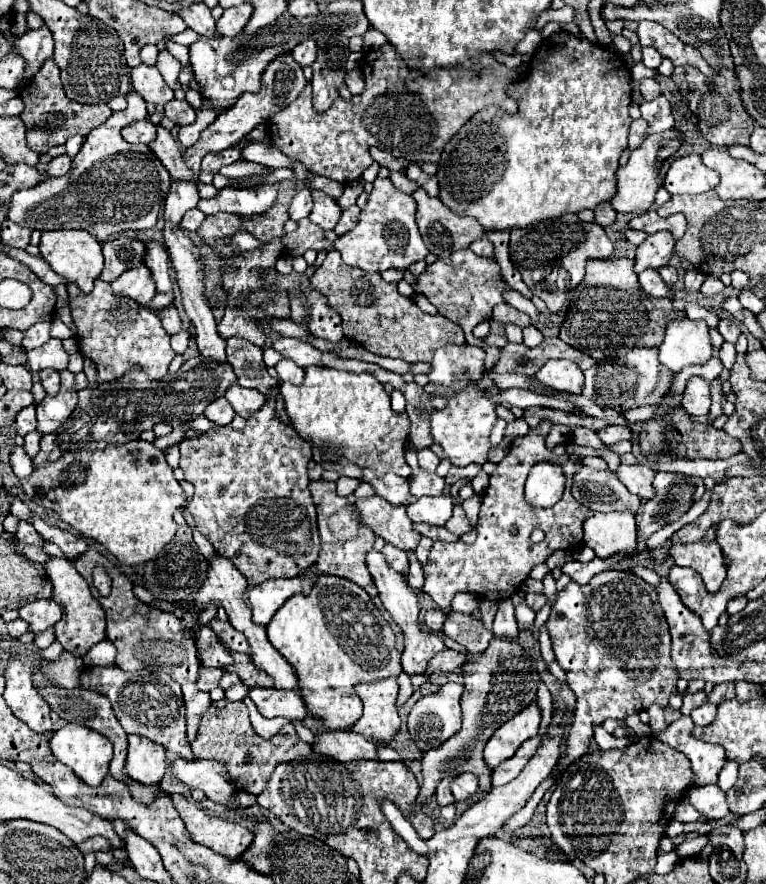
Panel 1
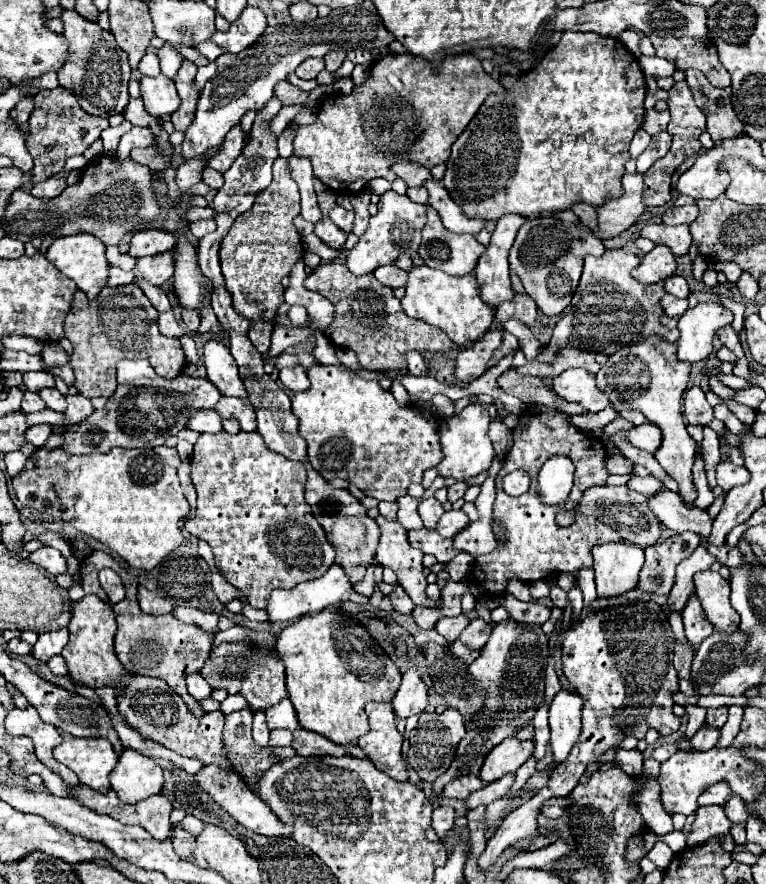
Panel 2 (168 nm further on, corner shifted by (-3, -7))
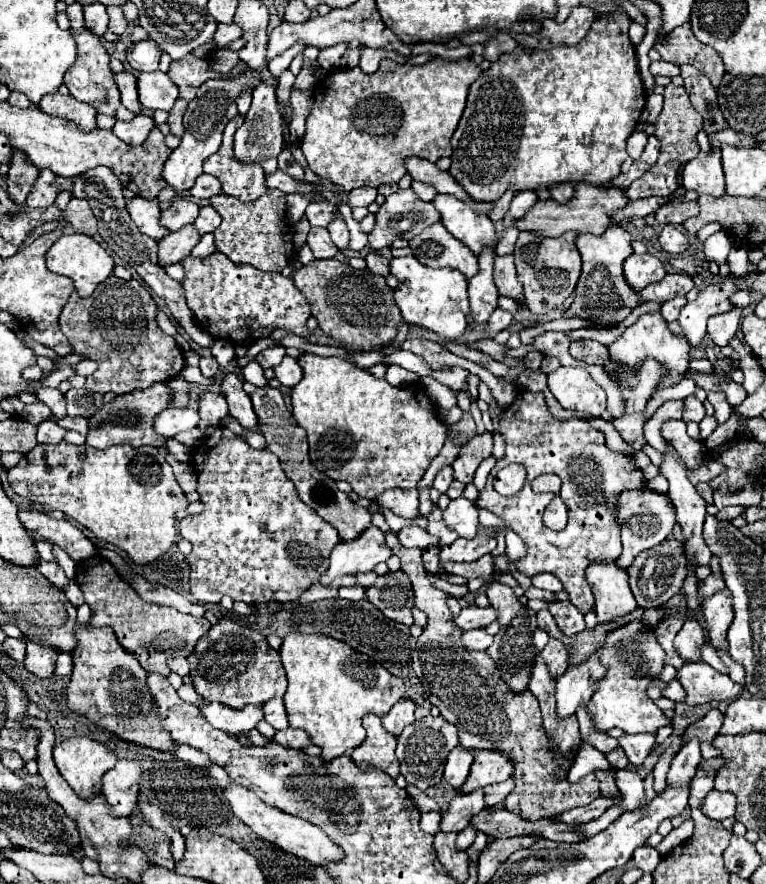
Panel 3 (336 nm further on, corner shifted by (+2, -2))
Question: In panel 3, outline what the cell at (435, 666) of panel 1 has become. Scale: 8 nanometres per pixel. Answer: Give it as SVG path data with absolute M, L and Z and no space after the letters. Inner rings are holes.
M485 629L477 631L465 631L463 633L463 643L469 649L487 649L493 643L493 637Z

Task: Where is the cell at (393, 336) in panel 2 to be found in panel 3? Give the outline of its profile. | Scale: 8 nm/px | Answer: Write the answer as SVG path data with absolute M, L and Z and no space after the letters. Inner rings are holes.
M315 259L295 271L293 281L307 297L311 313L325 335L347 343L353 351L373 351L375 347L385 347L395 341L403 317L385 277L373 275L369 269L357 271L337 259Z

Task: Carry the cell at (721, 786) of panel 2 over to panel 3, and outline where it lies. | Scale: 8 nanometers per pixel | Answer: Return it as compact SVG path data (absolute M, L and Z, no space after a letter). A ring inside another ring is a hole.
M711 791L709 797L703 803L703 813L709 819L715 821L723 821L727 817L735 815L735 797L731 793L719 793L719 791Z

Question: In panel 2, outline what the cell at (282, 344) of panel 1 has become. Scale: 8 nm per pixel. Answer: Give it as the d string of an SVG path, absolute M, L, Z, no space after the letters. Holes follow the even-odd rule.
M282 352L278 358L276 358L276 368L282 370L282 368L296 368L300 362L298 362L298 356L292 354L292 352Z

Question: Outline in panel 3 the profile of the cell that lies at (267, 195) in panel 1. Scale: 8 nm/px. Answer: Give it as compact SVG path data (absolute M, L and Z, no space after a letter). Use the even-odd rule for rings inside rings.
M175 197L173 203L161 211L161 217L159 217L159 223L169 229L169 231L179 231L183 225L189 225L195 221L199 213L199 207L197 203L193 201L187 201L183 197Z

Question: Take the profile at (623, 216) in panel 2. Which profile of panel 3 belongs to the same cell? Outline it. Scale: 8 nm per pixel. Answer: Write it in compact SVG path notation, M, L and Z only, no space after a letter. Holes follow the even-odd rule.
M579 183L575 187L575 193L571 197L569 203L557 203L553 199L549 201L539 201L533 205L533 209L529 209L521 219L515 221L519 231L535 231L543 237L559 237L567 231L575 231L575 233L593 233L593 235L601 235L607 225L611 223L609 219L609 211L621 209L629 203L629 199L625 197L625 191L621 189L601 189L589 183Z

